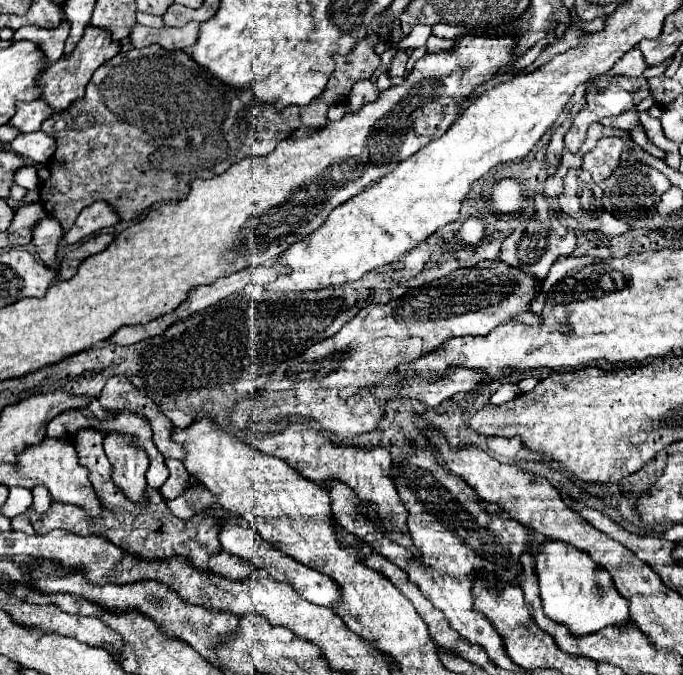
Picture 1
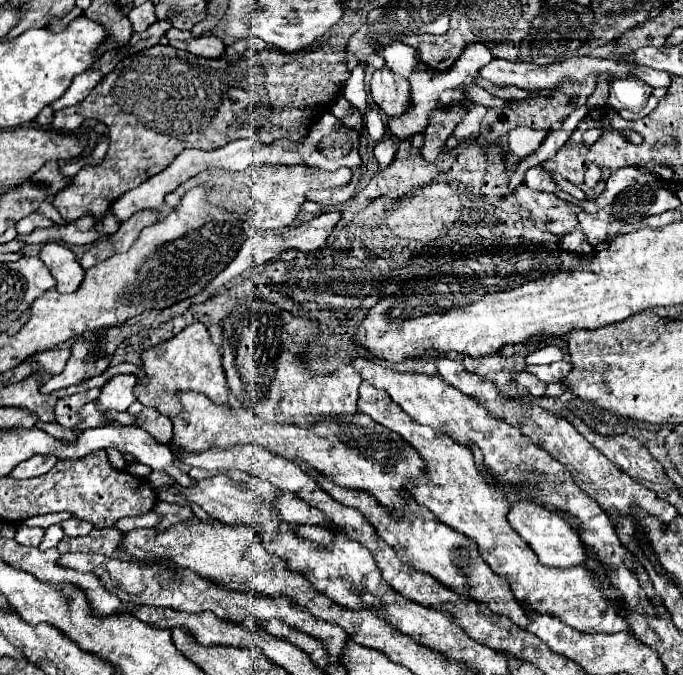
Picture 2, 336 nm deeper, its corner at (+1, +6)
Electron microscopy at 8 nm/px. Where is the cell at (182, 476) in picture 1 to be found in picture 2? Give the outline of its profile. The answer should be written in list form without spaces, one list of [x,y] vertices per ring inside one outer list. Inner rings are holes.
[[[135,401],[127,411],[142,419],[142,421],[138,421],[139,424],[137,426],[145,429],[149,435],[153,435],[159,443],[167,445],[171,441],[171,437],[173,437],[173,425],[171,425],[169,417],[161,415],[157,409],[141,405],[139,401]]]

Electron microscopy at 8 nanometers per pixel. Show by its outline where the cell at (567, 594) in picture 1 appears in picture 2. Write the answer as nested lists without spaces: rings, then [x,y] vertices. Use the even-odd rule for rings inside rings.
[[[517,501],[511,503],[511,509],[507,513],[507,521],[521,535],[521,539],[535,551],[539,561],[547,567],[565,567],[565,565],[583,565],[585,561],[585,549],[579,539],[579,533],[557,513],[549,511],[543,505],[531,503],[531,501]]]

